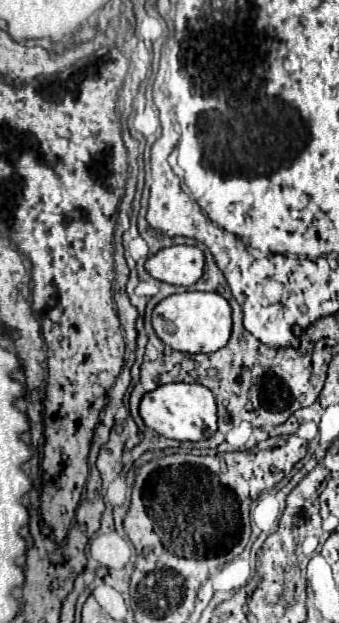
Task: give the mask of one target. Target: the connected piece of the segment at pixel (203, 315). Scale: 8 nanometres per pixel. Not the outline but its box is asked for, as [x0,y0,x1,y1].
[152,291,232,353]

